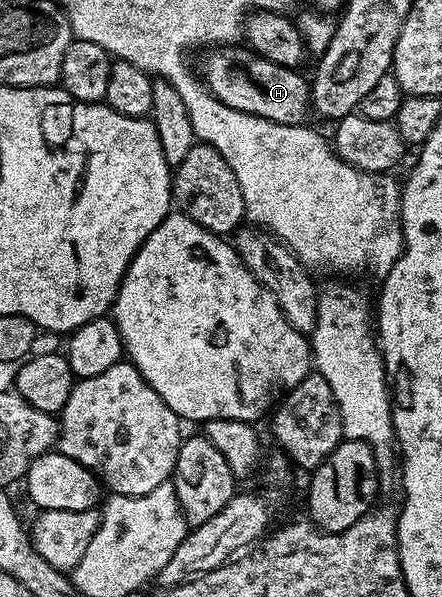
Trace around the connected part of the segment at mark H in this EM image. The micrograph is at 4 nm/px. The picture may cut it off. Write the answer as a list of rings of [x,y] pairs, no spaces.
[[[223,45],[218,49],[211,49],[206,52],[203,59],[203,71],[201,78],[208,91],[215,95],[229,109],[237,109],[241,113],[249,113],[257,117],[265,117],[269,121],[277,121],[281,125],[297,127],[308,122],[307,114],[312,114],[311,105],[311,84],[308,76],[300,73],[296,68],[277,65],[265,57],[255,54],[254,51],[243,45]]]

